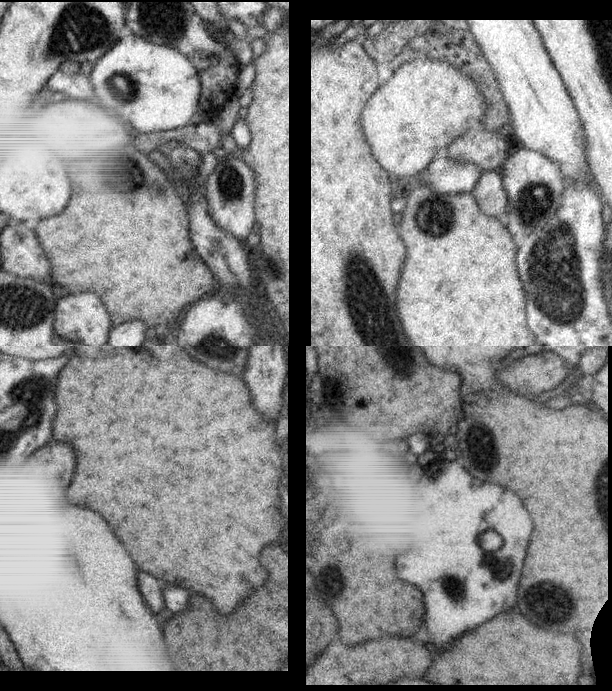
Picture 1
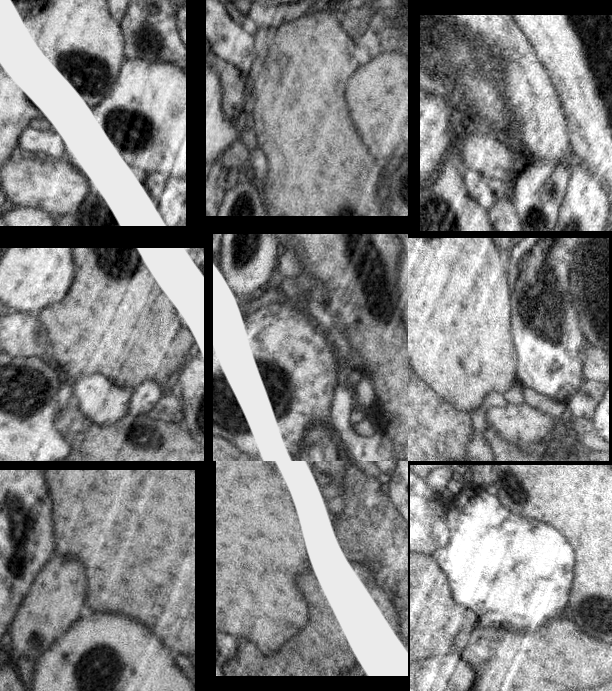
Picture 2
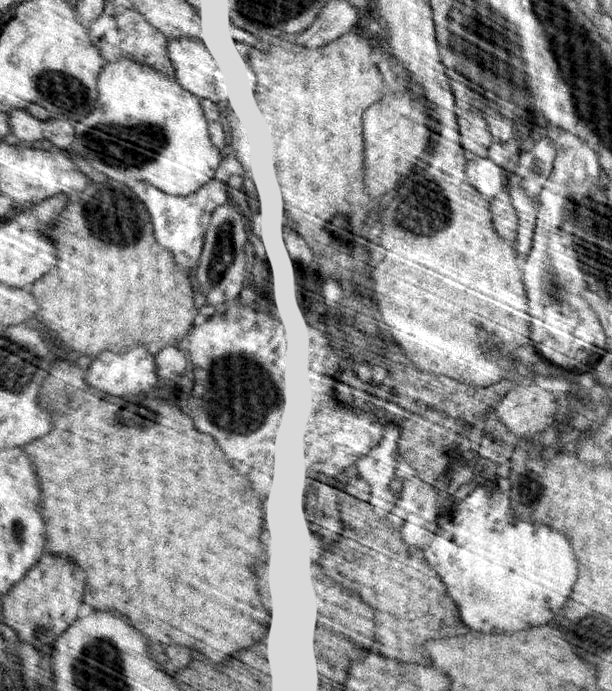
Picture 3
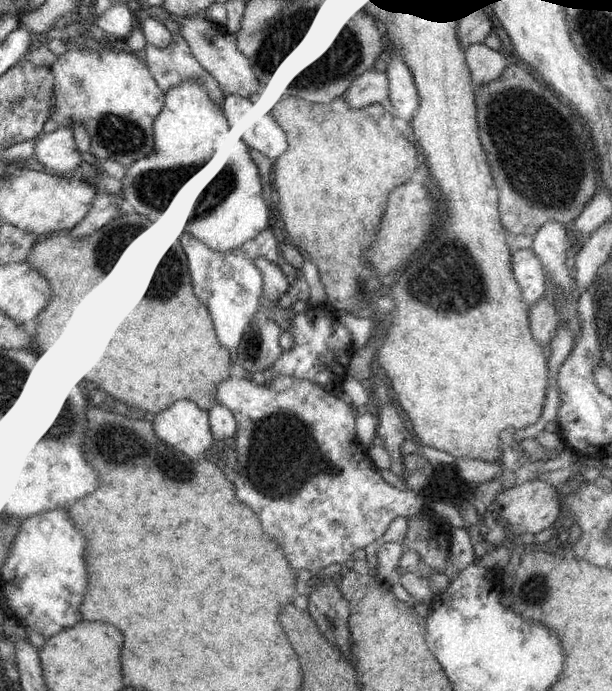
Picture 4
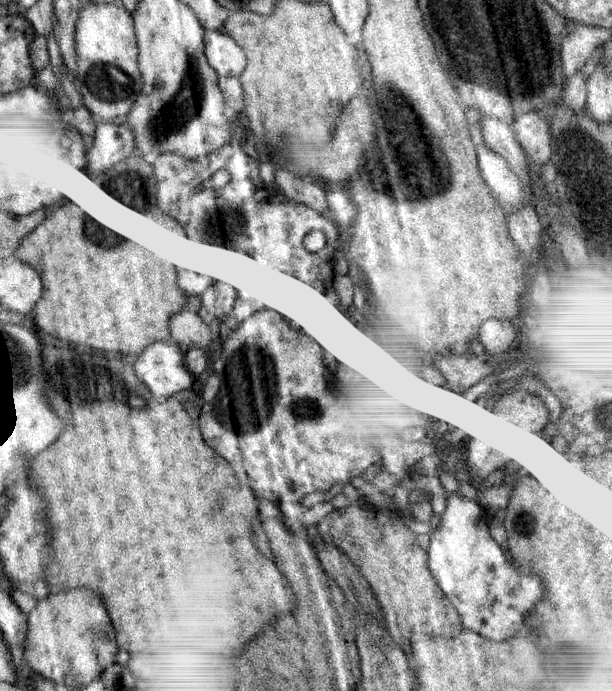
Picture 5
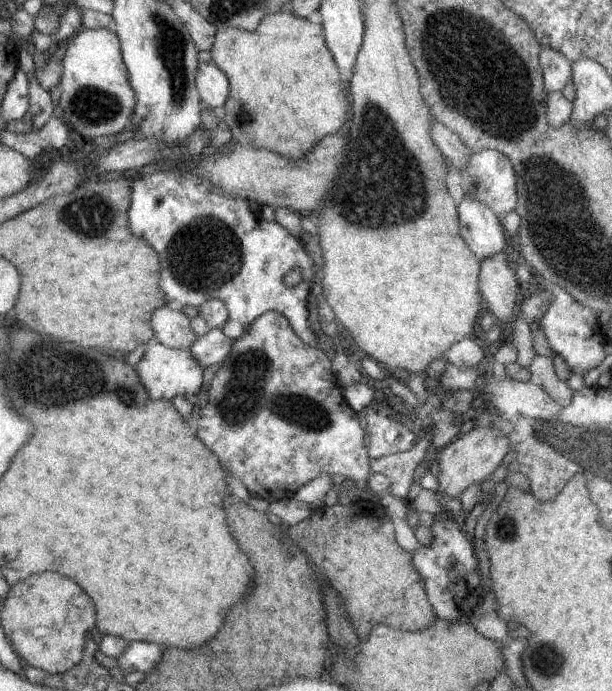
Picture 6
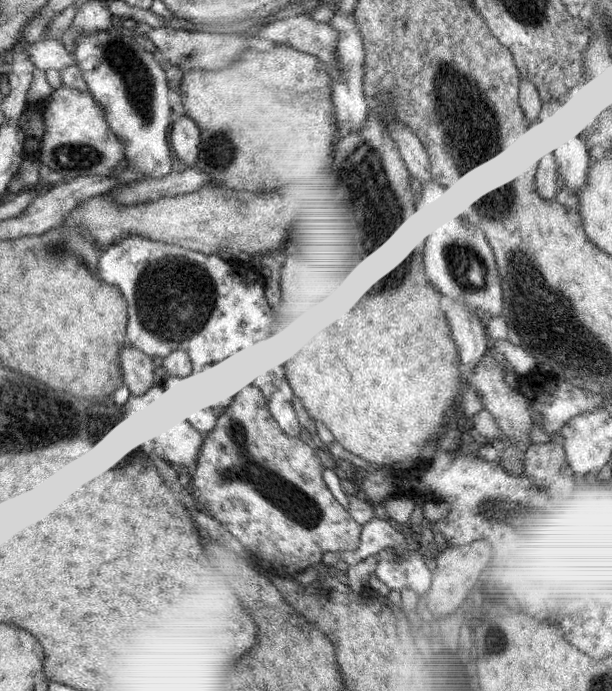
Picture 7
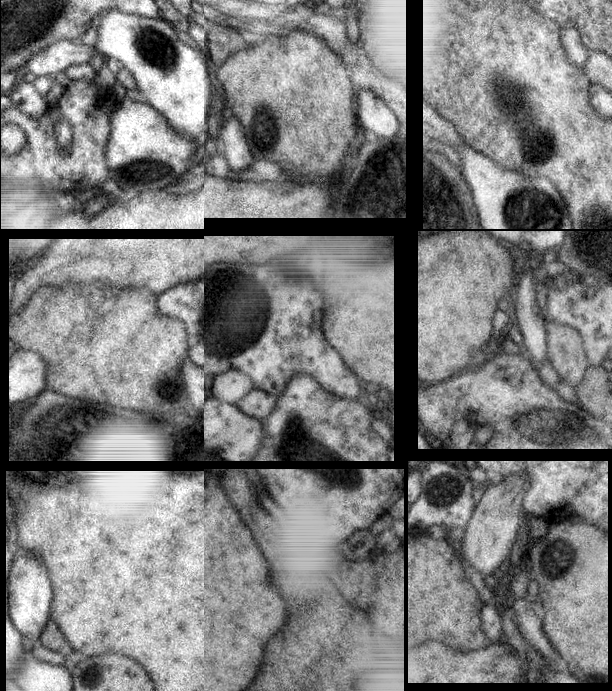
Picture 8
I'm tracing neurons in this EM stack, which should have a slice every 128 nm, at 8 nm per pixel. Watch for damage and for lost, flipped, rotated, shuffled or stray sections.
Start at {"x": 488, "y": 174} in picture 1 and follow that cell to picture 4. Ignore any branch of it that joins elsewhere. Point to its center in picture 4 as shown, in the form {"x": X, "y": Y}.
{"x": 544, "y": 320}

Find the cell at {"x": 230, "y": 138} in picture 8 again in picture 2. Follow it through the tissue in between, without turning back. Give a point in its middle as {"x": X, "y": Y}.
{"x": 230, "y": 42}

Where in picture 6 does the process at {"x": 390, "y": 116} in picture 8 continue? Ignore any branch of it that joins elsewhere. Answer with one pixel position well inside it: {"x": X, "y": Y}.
{"x": 342, "y": 17}

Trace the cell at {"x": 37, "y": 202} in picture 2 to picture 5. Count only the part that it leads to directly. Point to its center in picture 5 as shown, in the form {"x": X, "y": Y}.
{"x": 22, "y": 183}

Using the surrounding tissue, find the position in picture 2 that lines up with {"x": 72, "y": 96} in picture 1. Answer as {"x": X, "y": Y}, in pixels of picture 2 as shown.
{"x": 49, "y": 158}

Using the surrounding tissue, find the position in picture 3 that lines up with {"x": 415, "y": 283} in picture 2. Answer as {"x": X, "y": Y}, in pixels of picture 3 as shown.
{"x": 420, "y": 283}

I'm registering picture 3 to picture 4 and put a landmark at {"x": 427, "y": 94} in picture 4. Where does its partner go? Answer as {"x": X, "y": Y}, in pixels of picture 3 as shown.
{"x": 389, "y": 15}

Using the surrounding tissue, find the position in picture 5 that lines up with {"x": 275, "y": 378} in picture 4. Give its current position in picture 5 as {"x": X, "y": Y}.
{"x": 240, "y": 312}

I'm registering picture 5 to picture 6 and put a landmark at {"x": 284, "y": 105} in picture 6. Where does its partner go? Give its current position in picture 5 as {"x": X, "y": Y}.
{"x": 292, "y": 82}

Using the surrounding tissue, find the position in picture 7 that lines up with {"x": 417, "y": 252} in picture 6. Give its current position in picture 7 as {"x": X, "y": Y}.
{"x": 400, "y": 340}

